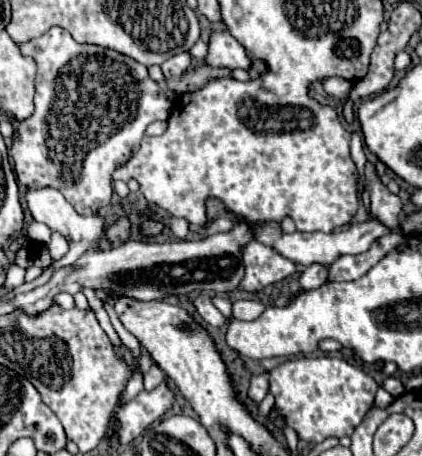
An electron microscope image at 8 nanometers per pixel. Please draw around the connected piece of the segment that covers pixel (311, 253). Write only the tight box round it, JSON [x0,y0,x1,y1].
[253,220,391,268]

